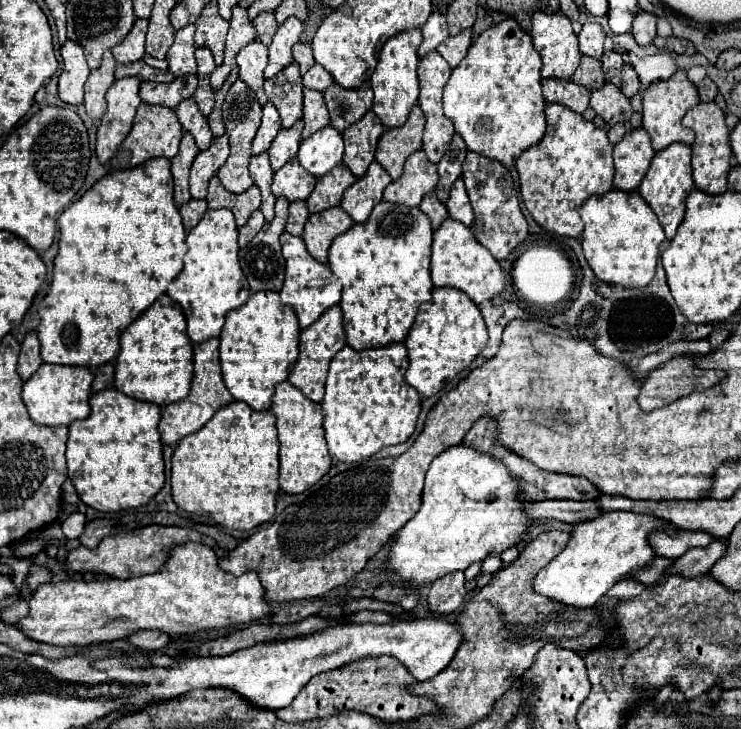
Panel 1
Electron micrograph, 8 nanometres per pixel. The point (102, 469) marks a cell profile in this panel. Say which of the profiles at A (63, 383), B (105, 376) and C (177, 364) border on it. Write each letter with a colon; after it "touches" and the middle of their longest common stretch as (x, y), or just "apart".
A: touches (89, 413)
B: touches (103, 389)
C: touches (136, 398)

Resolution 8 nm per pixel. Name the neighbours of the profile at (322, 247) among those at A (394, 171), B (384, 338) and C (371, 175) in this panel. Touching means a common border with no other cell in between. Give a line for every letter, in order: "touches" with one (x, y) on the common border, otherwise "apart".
A: apart
B: touches (333, 241)
C: touches (347, 214)

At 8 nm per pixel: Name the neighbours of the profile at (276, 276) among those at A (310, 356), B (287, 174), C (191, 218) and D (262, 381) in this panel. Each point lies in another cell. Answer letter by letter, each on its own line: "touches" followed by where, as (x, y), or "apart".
A: apart
B: touches (285, 198)
C: apart
D: touches (265, 290)

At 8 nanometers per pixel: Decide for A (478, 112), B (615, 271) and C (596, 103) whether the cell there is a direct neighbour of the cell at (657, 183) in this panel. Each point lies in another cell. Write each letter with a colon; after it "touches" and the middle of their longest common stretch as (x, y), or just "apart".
A: apart
B: touches (653, 212)
C: apart

